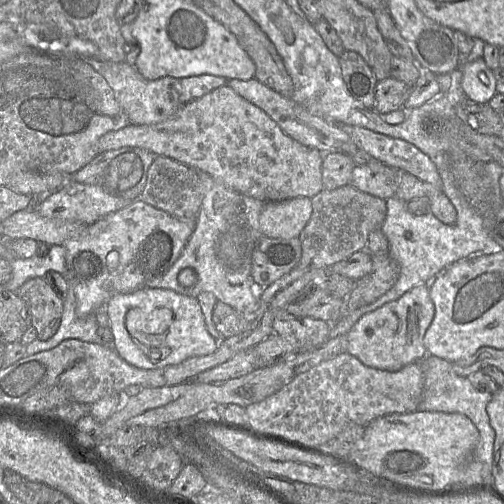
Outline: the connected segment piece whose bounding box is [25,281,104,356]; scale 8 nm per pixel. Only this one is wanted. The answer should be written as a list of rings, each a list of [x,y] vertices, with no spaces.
[[[67,281],[67,292],[63,302],[63,313],[57,332],[47,340],[36,338],[26,346],[25,356],[50,350],[67,339],[77,339],[84,342],[104,345],[97,335],[98,323],[96,313],[79,317],[76,313],[76,296],[72,286]]]

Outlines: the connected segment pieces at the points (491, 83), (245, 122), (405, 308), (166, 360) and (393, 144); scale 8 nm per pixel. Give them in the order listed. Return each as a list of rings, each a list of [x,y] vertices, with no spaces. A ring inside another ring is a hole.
[[[482,58],[462,63],[461,86],[466,97],[474,102],[486,104],[496,94],[496,79],[493,71]]]
[[[227,85],[183,104],[170,118],[155,124],[127,125],[104,134],[98,141],[99,153],[122,147],[138,147],[184,163],[205,172],[230,189],[263,202],[296,197],[312,198],[323,190],[323,153],[285,134],[260,108],[248,102]]]
[[[429,282],[417,285],[399,299],[364,314],[347,333],[347,352],[366,366],[390,372],[420,362],[427,355],[423,340],[434,315]]]
[[[143,287],[130,293],[115,294],[105,305],[113,334],[113,349],[129,364],[156,369],[178,364],[187,358],[214,353],[219,341],[207,330],[196,297],[170,289]]]
[[[337,124],[359,150],[394,169],[404,170],[442,190],[435,164],[413,144],[359,126]]]

